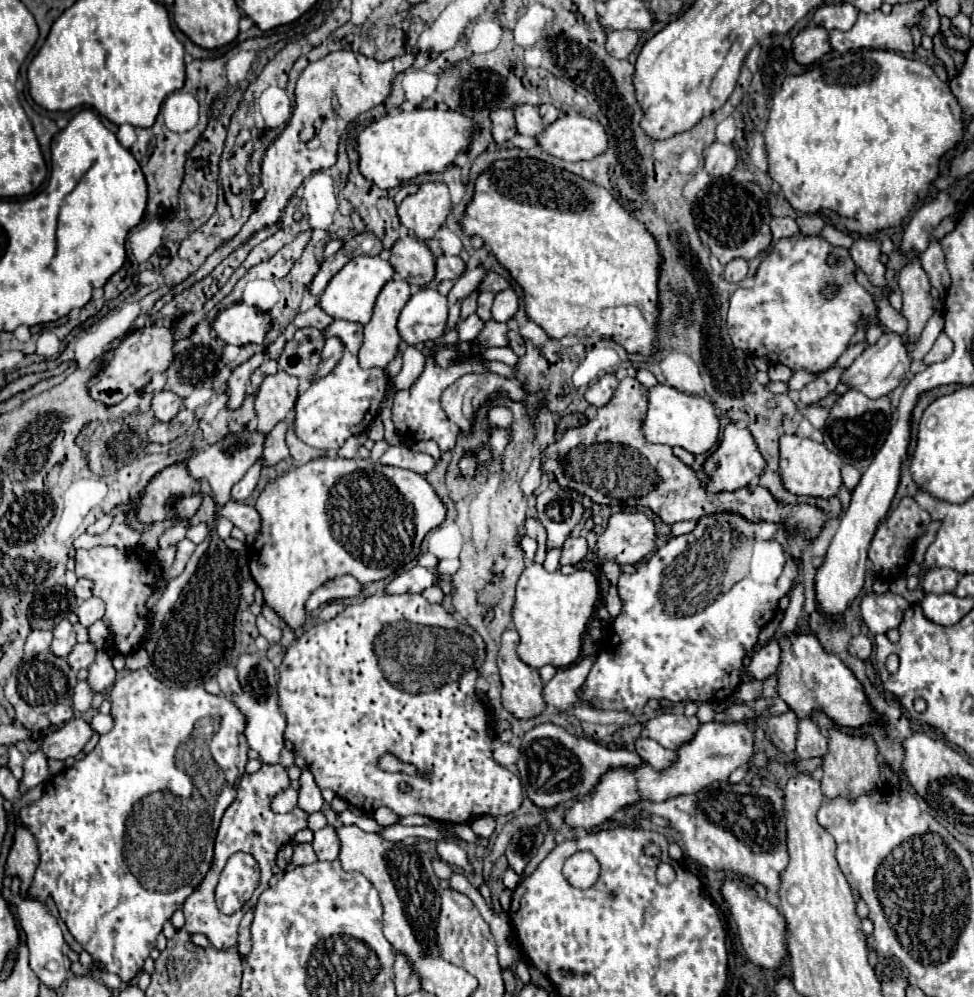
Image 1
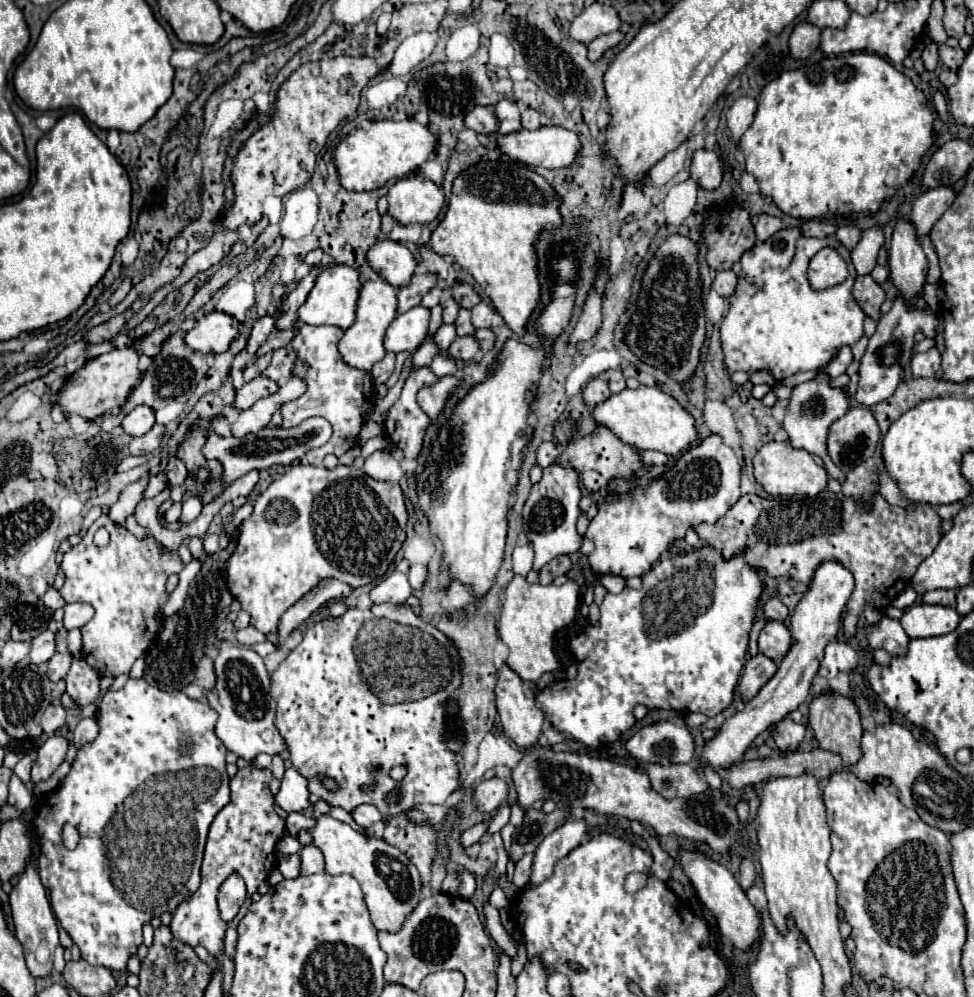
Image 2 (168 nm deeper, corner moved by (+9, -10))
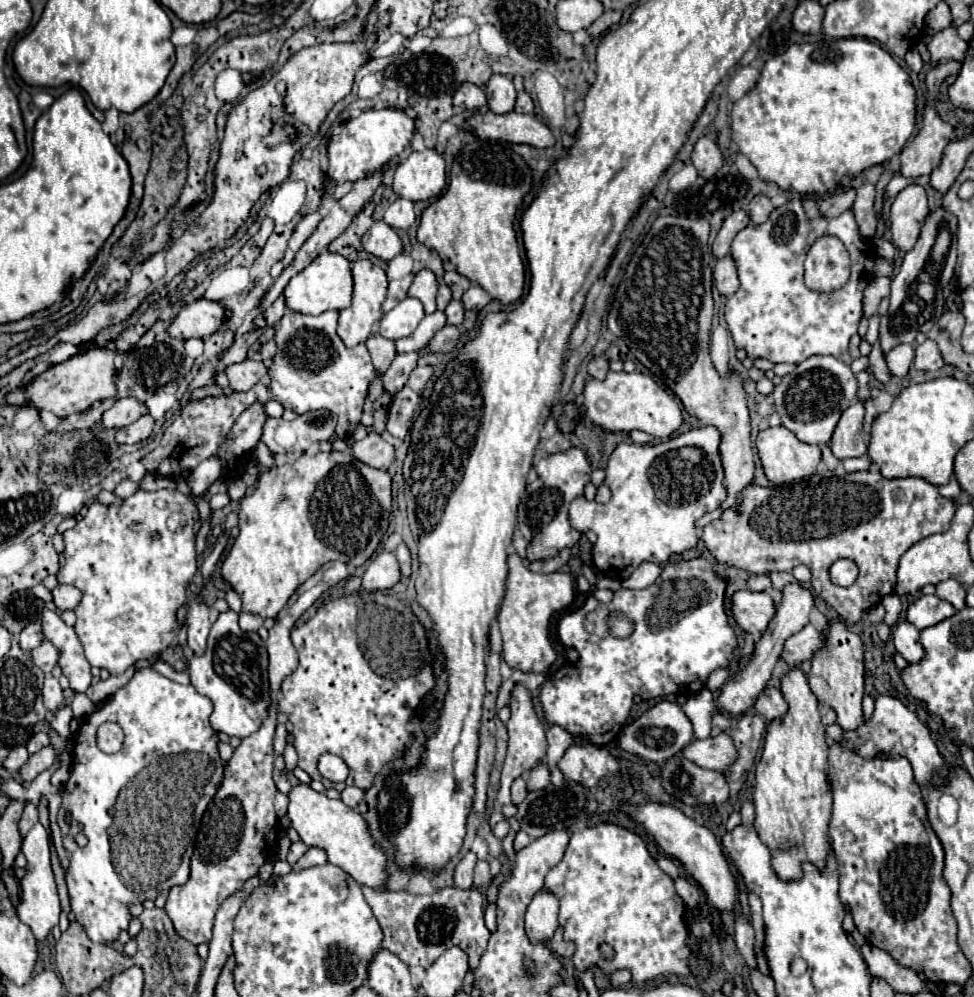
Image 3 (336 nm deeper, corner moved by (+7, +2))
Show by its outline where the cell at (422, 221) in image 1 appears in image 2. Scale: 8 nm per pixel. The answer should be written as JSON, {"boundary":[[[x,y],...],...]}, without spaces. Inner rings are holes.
{"boundary":[[[417,173],[407,179],[397,181],[389,193],[389,215],[399,225],[427,225],[431,223],[443,207],[443,191],[425,175]]]}

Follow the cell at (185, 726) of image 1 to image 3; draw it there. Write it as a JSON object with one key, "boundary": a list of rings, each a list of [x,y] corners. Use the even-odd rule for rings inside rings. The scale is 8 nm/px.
{"boundary":[[[145,667],[141,671],[137,671],[131,681],[127,685],[123,685],[117,693],[111,695],[111,699],[107,699],[107,703],[103,707],[97,707],[81,725],[79,729],[79,735],[75,735],[75,749],[73,749],[73,771],[71,771],[71,777],[67,781],[67,785],[63,787],[63,803],[61,803],[61,809],[59,809],[59,815],[57,815],[57,823],[61,827],[61,835],[63,835],[63,845],[69,853],[69,859],[71,859],[71,867],[65,875],[67,879],[67,887],[69,887],[69,899],[71,899],[71,911],[75,913],[75,919],[83,925],[85,933],[89,935],[91,941],[95,943],[111,943],[117,939],[119,931],[127,929],[129,927],[129,921],[131,921],[131,915],[127,911],[127,905],[129,903],[143,903],[145,899],[155,899],[157,895],[169,891],[173,885],[183,885],[187,879],[189,879],[189,859],[191,859],[191,853],[193,853],[193,845],[195,845],[195,837],[197,837],[197,829],[199,829],[199,823],[201,823],[201,817],[203,817],[203,811],[207,809],[209,801],[213,799],[213,793],[217,791],[217,785],[221,783],[223,779],[223,769],[225,769],[225,763],[221,761],[219,757],[219,751],[217,751],[217,733],[213,731],[213,727],[209,725],[209,713],[213,711],[213,703],[201,695],[193,685],[179,685],[179,683],[173,683],[165,677],[161,677],[159,673],[155,673],[151,667]],[[105,721],[113,721],[113,723],[119,723],[125,731],[125,745],[119,753],[115,755],[107,755],[103,753],[99,747],[97,747],[97,739],[95,739],[95,733],[99,729],[99,723],[105,723]],[[65,815],[71,815],[71,821],[67,823],[65,821]],[[71,833],[83,833],[87,837],[87,845],[85,847],[79,847]]]}

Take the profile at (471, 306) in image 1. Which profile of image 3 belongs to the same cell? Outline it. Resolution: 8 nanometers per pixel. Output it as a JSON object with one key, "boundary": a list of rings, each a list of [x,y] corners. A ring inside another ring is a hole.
{"boundary":[[[439,281],[439,291],[437,291],[437,309],[439,309],[439,311],[445,311],[445,307],[447,307],[449,301],[451,301],[451,289],[449,289],[443,281]]]}

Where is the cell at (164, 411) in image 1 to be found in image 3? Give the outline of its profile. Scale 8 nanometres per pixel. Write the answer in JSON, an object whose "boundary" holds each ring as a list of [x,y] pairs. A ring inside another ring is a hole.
{"boundary":[[[119,399],[111,409],[107,409],[99,421],[101,429],[121,429],[125,425],[131,425],[133,421],[137,421],[137,417],[141,417],[143,407],[139,401],[133,399]]]}

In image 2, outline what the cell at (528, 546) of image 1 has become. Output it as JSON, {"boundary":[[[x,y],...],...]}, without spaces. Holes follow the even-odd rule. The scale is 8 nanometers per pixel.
{"boundary":[[[517,545],[512,554],[512,570],[515,575],[525,577],[533,567],[533,549],[531,545]]]}

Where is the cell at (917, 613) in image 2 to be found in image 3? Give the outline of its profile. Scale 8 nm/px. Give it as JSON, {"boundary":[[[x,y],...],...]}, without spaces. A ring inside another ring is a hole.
{"boundary":[[[921,595],[907,609],[907,621],[913,623],[919,631],[933,627],[955,615],[953,605],[939,599],[937,595]]]}

